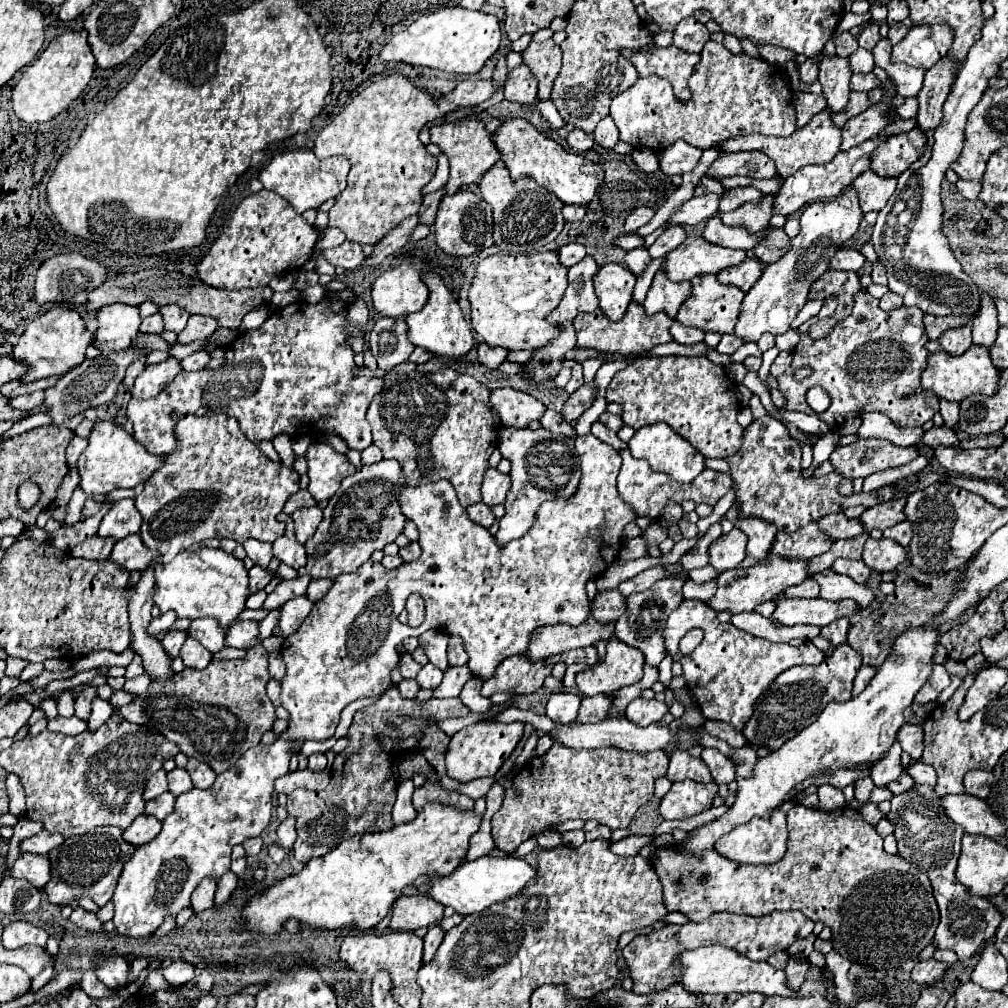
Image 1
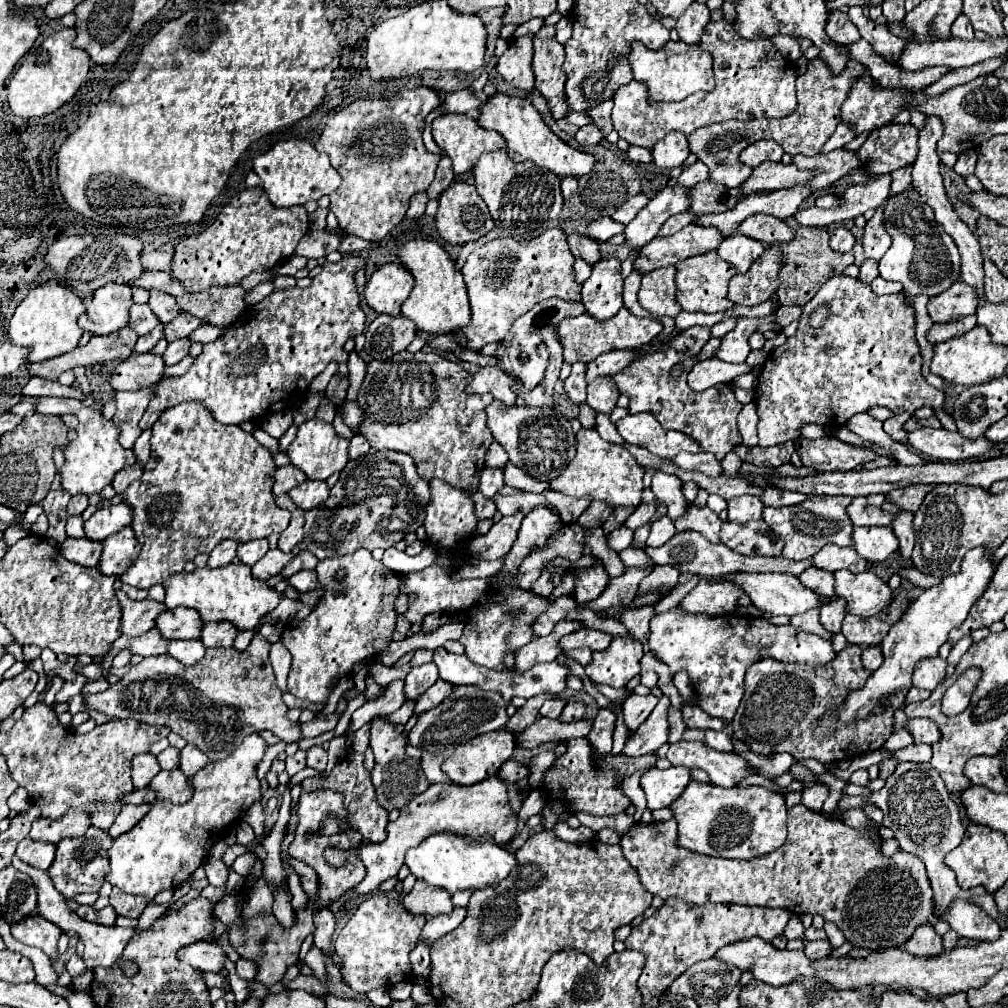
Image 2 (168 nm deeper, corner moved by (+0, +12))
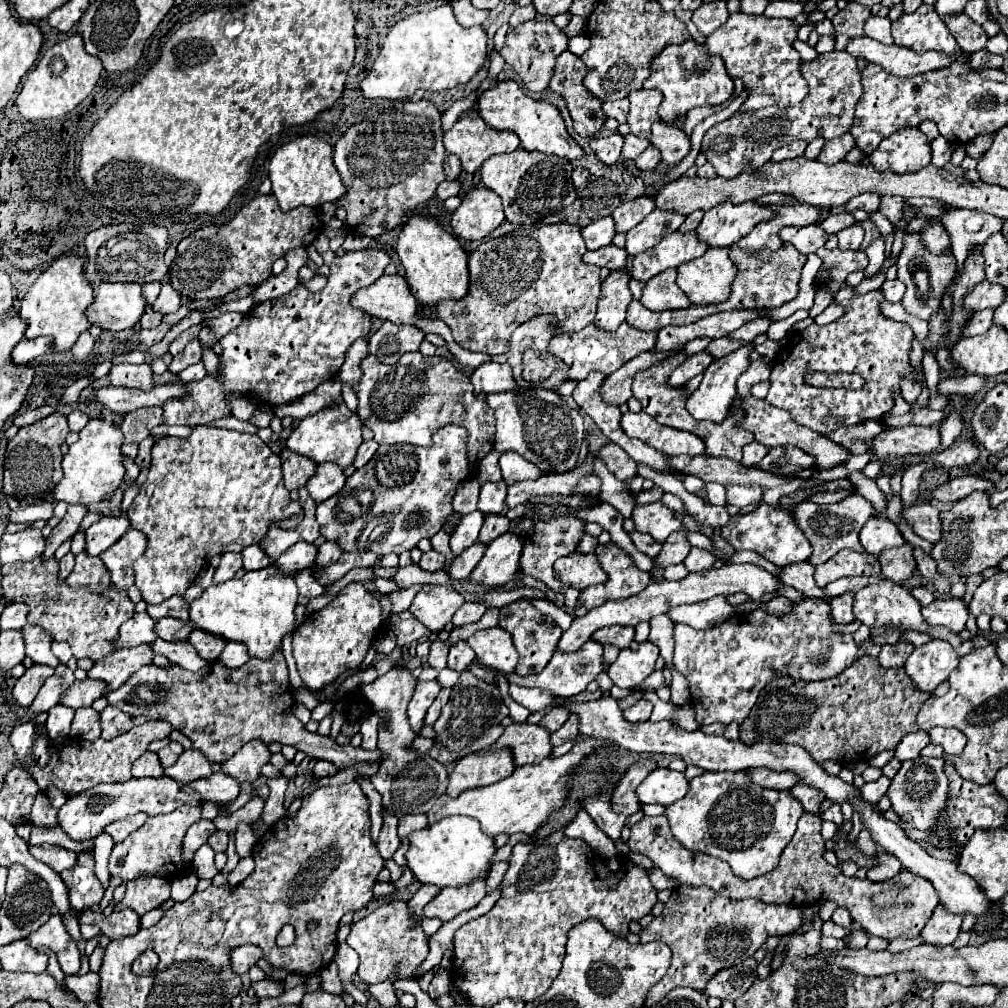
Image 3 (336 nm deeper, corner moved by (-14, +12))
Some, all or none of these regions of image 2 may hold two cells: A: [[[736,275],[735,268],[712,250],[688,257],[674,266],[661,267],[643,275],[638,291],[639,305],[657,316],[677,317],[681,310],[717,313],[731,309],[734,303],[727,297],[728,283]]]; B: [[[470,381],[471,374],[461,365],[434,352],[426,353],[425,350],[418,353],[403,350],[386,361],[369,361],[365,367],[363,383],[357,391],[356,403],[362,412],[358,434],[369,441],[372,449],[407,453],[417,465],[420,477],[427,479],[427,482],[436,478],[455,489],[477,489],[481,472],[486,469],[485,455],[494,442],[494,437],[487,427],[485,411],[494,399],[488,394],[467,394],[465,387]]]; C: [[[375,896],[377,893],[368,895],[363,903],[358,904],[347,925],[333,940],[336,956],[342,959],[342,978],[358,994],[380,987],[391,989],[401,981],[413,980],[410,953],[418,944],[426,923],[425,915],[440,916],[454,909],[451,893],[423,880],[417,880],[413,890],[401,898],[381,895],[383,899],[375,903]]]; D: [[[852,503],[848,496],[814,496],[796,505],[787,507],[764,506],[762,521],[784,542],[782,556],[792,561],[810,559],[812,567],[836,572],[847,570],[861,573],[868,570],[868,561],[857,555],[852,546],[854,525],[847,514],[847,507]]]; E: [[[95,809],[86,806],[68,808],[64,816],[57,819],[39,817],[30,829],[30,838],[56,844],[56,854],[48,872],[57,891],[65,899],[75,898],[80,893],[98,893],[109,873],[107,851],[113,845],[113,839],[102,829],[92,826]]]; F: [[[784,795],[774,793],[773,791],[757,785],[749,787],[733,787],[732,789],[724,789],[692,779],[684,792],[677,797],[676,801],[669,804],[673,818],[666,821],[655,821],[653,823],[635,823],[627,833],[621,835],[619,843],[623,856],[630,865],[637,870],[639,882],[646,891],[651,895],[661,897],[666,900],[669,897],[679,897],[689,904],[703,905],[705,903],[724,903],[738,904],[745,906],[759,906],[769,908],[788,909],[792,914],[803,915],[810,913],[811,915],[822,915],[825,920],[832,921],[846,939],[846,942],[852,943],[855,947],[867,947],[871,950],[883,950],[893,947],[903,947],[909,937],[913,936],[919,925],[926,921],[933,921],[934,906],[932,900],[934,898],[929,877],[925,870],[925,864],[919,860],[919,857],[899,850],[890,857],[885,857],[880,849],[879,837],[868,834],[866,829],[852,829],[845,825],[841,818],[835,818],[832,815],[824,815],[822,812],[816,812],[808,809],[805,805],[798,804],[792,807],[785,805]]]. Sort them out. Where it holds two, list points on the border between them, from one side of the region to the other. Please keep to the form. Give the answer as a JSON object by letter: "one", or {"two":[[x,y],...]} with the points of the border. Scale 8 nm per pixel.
{"A":{"two":[[674,265],[675,299],[682,309]]},"B":"one","C":{"two":[[401,898],[402,904],[410,912],[424,916]]},"D":{"two":[[851,546],[827,543],[809,558]]},"E":{"two":[[92,826],[81,836],[65,837],[55,843]]},"F":{"two":[[788,807],[784,843],[750,860],[709,856],[684,848],[676,842],[673,818]]}}

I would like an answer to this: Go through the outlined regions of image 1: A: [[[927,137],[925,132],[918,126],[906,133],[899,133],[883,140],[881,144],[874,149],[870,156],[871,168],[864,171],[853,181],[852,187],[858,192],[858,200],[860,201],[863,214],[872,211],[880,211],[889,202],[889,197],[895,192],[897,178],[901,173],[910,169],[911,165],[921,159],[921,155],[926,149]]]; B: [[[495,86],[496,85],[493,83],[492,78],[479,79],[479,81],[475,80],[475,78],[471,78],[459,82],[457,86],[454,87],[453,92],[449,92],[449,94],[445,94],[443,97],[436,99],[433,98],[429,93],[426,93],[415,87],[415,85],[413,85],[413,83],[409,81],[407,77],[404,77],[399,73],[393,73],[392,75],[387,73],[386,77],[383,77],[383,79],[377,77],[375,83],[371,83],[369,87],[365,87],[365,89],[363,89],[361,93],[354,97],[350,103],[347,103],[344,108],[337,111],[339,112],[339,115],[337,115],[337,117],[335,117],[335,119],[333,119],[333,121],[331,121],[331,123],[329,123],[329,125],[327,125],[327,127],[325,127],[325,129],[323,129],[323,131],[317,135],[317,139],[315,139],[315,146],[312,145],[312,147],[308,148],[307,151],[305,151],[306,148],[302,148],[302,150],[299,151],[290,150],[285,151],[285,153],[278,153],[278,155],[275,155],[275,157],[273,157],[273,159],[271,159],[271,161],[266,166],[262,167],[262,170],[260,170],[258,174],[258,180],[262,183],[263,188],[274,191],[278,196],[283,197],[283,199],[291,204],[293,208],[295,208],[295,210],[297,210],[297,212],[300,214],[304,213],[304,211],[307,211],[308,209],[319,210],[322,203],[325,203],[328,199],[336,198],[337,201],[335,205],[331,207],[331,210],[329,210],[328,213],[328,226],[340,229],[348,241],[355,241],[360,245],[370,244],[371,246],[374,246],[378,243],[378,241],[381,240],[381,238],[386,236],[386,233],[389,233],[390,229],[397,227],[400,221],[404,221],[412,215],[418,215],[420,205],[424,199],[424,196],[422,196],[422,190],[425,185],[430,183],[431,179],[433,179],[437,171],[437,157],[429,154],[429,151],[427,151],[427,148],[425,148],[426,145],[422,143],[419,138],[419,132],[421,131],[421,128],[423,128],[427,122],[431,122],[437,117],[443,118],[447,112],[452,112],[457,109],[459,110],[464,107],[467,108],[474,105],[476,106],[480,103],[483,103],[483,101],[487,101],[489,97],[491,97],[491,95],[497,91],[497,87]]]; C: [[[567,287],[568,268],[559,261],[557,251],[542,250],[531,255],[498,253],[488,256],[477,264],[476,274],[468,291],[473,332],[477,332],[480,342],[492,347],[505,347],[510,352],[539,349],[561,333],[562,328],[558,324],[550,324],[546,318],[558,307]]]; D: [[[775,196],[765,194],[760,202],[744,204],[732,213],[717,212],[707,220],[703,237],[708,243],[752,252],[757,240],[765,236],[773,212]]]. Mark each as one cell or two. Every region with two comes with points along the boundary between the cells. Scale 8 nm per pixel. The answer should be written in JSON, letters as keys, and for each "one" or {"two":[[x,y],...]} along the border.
{"A":{"two":[[870,168],[878,175],[894,176],[896,178]]},"B":{"two":[[311,148],[319,158],[343,155],[349,161],[346,186],[336,198]]},"C":"one","D":{"two":[[716,216],[729,226],[741,227],[751,232],[765,230]]}}

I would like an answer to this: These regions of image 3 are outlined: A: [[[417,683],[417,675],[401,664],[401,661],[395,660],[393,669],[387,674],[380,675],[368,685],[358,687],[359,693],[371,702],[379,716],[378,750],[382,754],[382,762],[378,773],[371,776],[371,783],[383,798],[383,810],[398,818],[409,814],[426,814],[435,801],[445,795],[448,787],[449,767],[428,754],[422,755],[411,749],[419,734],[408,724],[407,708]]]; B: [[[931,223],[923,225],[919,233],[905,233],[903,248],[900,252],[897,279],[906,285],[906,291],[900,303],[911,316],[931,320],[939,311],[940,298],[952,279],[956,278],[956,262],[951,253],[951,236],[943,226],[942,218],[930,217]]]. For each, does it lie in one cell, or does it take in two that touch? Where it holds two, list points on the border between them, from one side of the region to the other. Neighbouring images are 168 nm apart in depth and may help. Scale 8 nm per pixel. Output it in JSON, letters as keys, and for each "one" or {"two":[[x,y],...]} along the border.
{"A":"one","B":{"two":[[918,233],[919,244],[927,251],[936,255],[950,253]]}}

